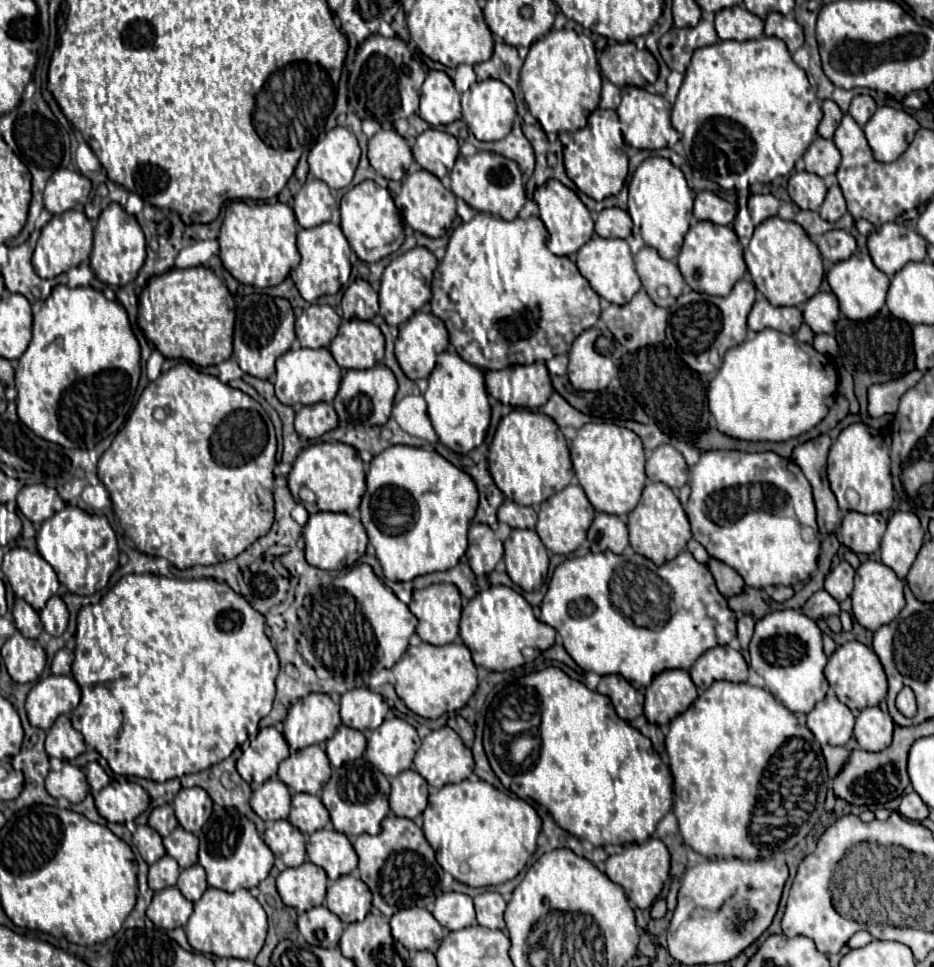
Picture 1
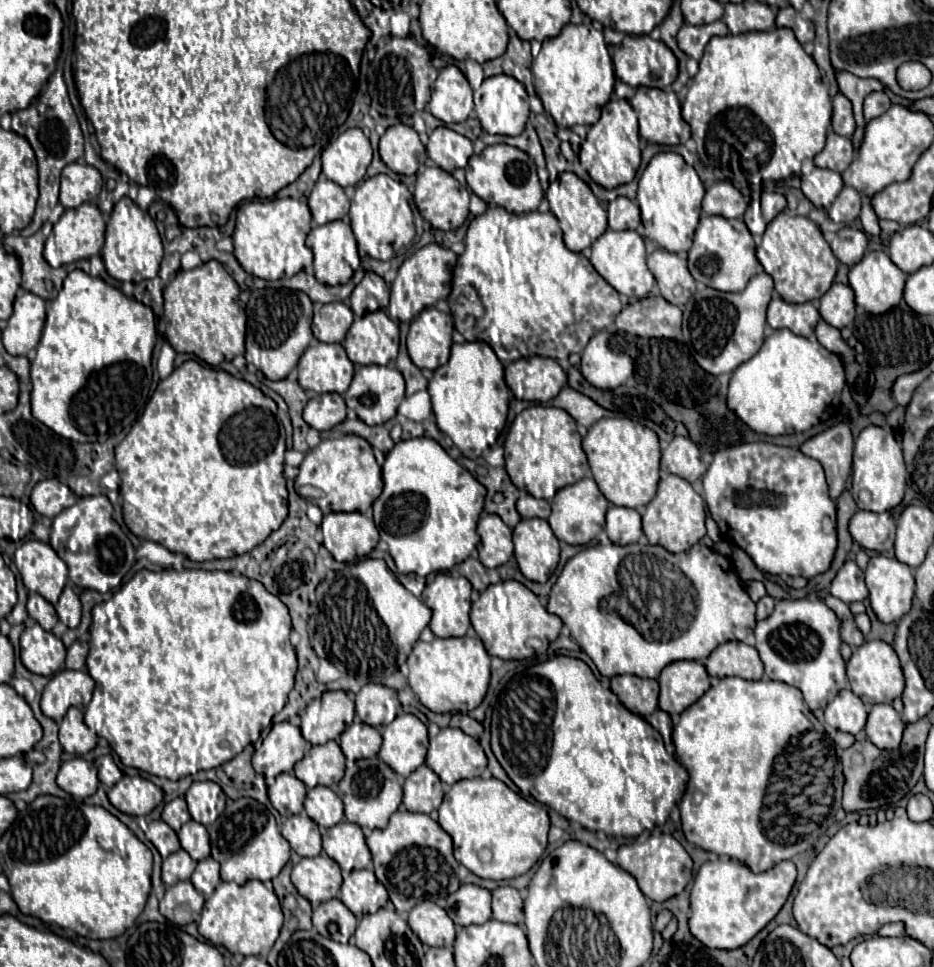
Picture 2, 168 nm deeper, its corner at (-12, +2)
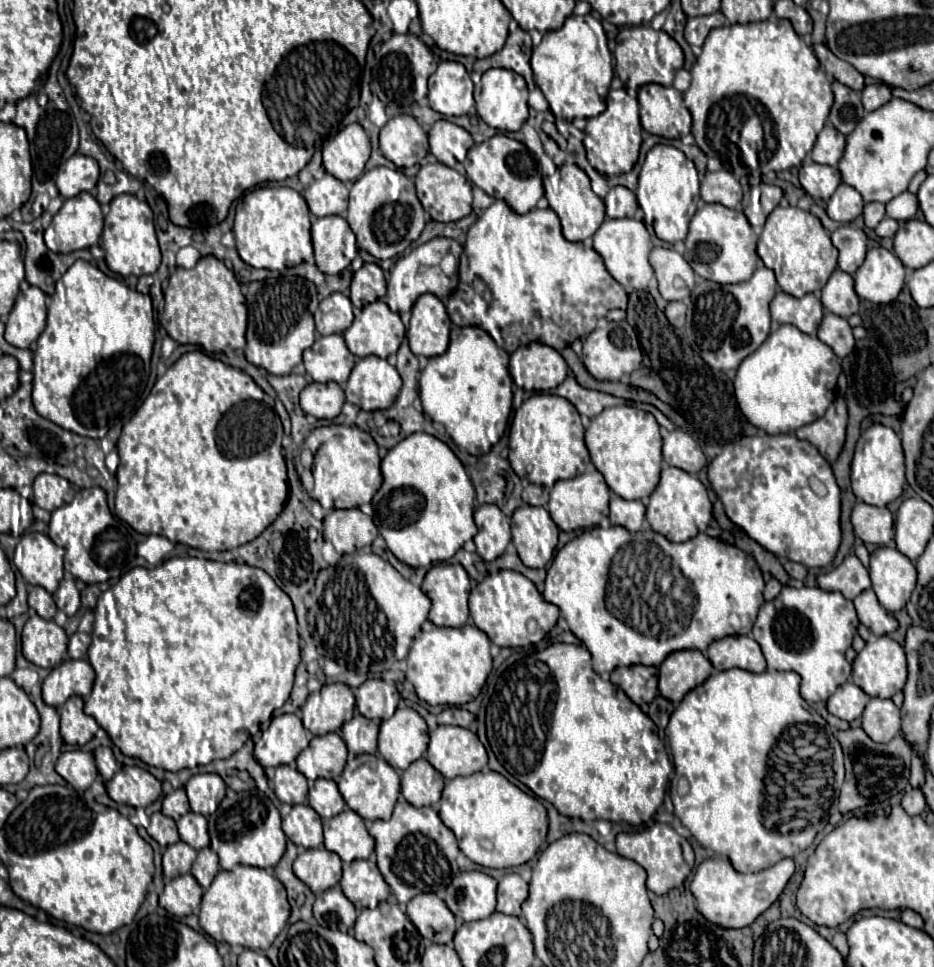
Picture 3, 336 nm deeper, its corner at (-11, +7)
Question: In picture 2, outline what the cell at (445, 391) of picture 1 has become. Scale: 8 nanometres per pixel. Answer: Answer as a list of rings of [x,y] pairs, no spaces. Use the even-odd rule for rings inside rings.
[[[478,340],[478,342],[452,344],[450,360],[444,366],[438,366],[434,370],[434,378],[428,382],[428,394],[432,398],[432,410],[434,410],[438,428],[446,436],[450,436],[454,446],[470,460],[480,458],[498,440],[498,434],[504,430],[511,393],[504,382],[504,366],[486,342]]]

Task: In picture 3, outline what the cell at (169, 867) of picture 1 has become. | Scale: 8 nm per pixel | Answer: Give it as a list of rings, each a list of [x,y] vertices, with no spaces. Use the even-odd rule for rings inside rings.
[[[177,841],[173,845],[169,845],[163,853],[163,875],[165,881],[171,881],[179,875],[185,875],[191,871],[191,865],[197,857],[197,851],[193,847],[189,847],[183,841]]]

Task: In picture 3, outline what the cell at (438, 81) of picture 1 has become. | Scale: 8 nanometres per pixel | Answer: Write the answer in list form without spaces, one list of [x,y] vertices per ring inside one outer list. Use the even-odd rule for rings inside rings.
[[[443,61],[429,77],[429,107],[445,117],[473,111],[473,81],[457,61]]]

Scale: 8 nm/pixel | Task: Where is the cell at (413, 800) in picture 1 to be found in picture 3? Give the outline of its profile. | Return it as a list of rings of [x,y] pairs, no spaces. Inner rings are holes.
[[[427,759],[411,763],[411,767],[401,777],[401,793],[413,807],[435,805],[441,799],[443,777],[429,765]]]

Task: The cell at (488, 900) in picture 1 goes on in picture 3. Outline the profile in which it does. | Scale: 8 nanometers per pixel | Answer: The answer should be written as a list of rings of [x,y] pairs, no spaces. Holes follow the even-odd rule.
[[[507,873],[497,887],[497,911],[505,915],[521,915],[521,903],[527,899],[527,883],[517,873]]]

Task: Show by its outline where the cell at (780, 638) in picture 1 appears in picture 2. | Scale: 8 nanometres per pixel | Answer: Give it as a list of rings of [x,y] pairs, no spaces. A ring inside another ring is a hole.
[[[778,600],[774,612],[760,620],[754,630],[766,676],[800,688],[810,710],[826,708],[842,688],[848,688],[846,664],[840,654],[840,626],[840,618],[822,600]]]

